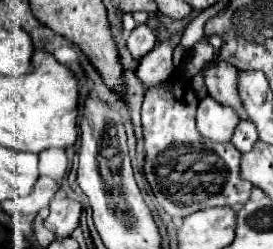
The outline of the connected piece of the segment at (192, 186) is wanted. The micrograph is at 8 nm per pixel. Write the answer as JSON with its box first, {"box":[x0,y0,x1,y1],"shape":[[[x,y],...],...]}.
{"box":[142,81,252,219],"shape":[[[176,81],[172,83],[176,87],[174,91],[162,91],[162,85],[148,89],[142,105],[142,127],[144,127],[144,149],[146,149],[144,175],[154,191],[154,197],[162,205],[164,213],[168,213],[172,219],[182,219],[206,207],[220,207],[220,205],[238,207],[246,203],[252,185],[240,175],[242,153],[232,143],[214,143],[210,139],[204,139],[196,129],[196,95],[192,87],[188,83],[176,83]]]}

